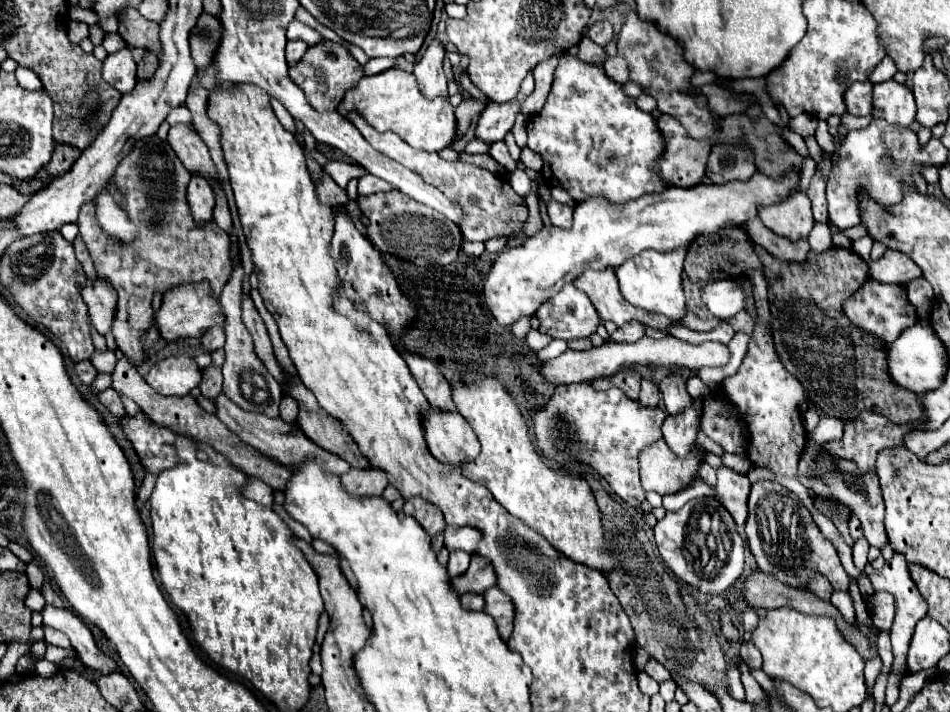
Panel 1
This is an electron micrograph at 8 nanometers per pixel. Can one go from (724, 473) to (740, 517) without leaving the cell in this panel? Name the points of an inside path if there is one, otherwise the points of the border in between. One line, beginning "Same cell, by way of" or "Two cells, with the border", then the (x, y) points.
Same cell, by way of (730, 503)

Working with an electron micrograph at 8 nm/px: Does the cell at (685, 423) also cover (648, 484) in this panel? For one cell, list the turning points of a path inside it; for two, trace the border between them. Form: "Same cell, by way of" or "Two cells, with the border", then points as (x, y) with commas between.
Two cells, with the border (663, 437), (669, 444), (669, 447), (673, 449), (673, 453), (683, 459), (689, 457), (695, 448), (695, 443), (697, 443)

